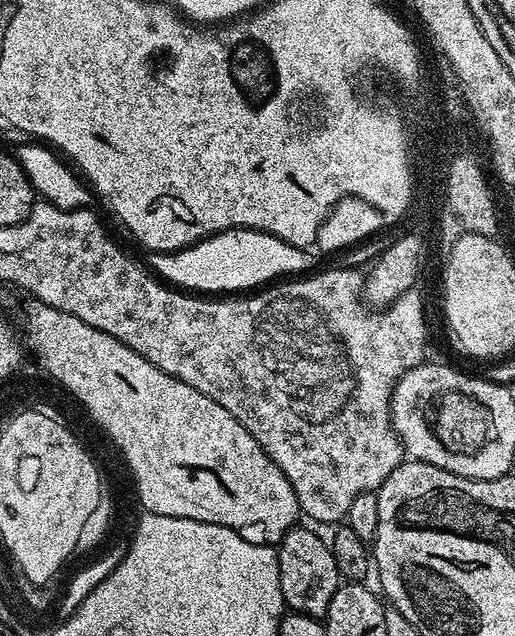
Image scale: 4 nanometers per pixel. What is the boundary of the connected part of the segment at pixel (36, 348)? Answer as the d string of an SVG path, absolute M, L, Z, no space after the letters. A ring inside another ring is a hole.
M35 298L29 299L27 302L29 304L24 308L22 336L27 347L28 344L32 347L31 355L34 360L44 360L44 364L48 364L48 368L52 368L52 372L56 372L56 376L60 376L60 380L64 380L64 384L68 384L68 388L72 388L72 392L80 393L81 399L85 399L89 408L99 414L101 424L104 424L104 427L108 428L113 436L116 436L121 448L127 452L132 468L135 468L140 484L140 493L144 496L144 504L147 504L148 508L165 513L170 518L190 518L194 522L210 522L218 526L226 526L238 533L246 542L269 546L279 545L280 539L291 528L297 527L299 520L296 519L301 519L302 513L298 498L294 494L294 486L290 486L286 474L282 474L282 470L278 470L278 466L268 457L266 450L262 450L262 446L258 446L258 442L252 437L250 430L246 430L246 426L242 426L242 422L238 422L238 418L234 418L234 414L230 414L230 410L222 410L222 406L218 406L218 402L214 402L214 398L206 398L206 394L194 390L194 386L186 386L186 382L182 382L177 376L171 376L158 370L158 366L154 366L154 362L150 362L146 358L142 358L142 354L130 350L130 346L118 342L118 338L82 322L82 318L74 318L74 314L66 314Z

